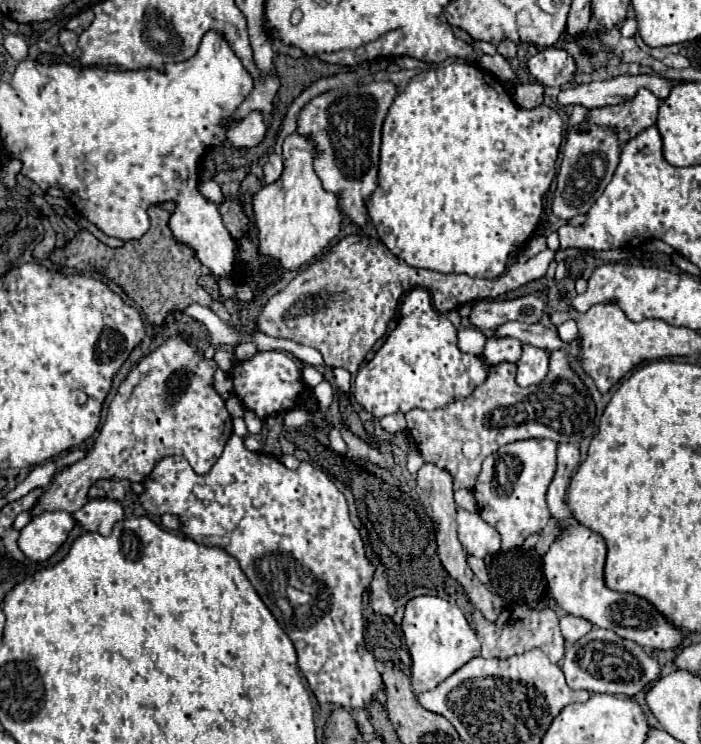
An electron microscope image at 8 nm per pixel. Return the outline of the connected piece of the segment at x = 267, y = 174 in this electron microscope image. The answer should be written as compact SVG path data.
M270 153L268 163L264 165L264 181L266 181L266 183L274 183L276 179L280 179L282 169L284 169L282 157L280 157L280 155L276 155L276 153Z

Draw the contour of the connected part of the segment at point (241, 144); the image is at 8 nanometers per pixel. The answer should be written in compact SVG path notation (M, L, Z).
M254 111L244 121L240 121L236 127L230 127L226 131L226 145L234 149L256 147L262 141L264 133L266 133L264 117L258 111Z

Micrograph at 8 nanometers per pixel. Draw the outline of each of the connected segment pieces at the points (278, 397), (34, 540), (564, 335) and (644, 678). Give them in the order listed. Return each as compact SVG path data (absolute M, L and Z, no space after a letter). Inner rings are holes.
M260 351L250 361L236 363L234 369L230 371L230 375L232 375L232 381L234 381L236 397L242 401L242 405L246 409L254 411L260 419L266 419L274 413L294 409L298 399L306 391L300 367L284 351Z
M44 511L20 529L18 547L32 561L46 561L66 541L74 519L66 511Z
M568 319L566 323L560 325L560 339L562 341L574 341L578 337L578 329L576 329L576 323L572 319Z
M592 629L570 649L562 661L566 683L572 689L584 689L590 693L612 693L634 697L654 681L660 679L660 665L654 655L648 655L640 645L618 637L608 629Z

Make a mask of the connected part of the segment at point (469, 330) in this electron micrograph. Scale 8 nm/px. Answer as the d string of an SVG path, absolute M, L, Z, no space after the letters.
M466 327L466 329L460 329L460 333L458 333L458 347L464 353L482 355L484 353L484 343L486 343L486 337L476 327Z

